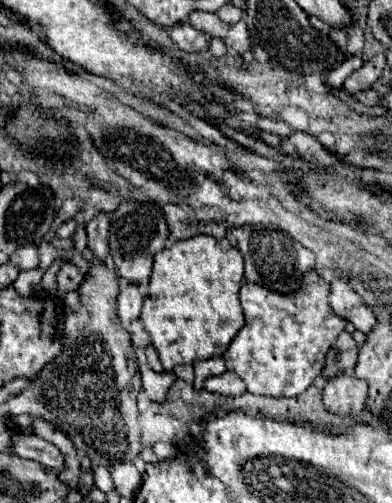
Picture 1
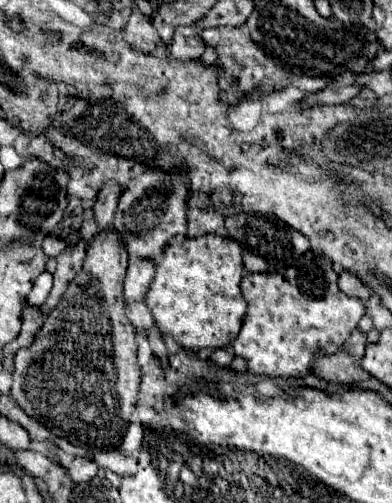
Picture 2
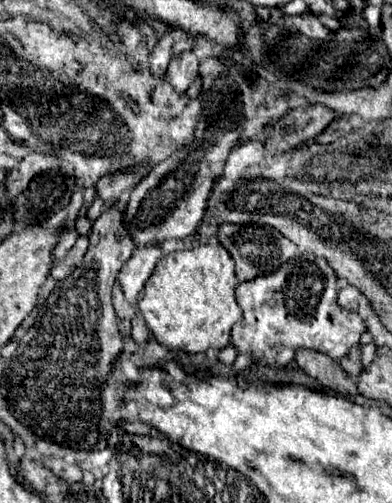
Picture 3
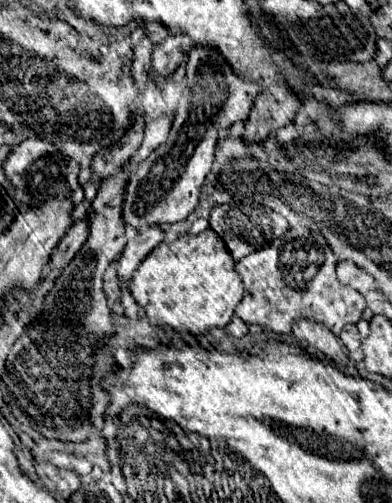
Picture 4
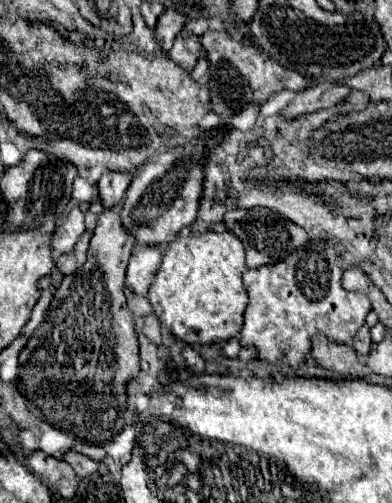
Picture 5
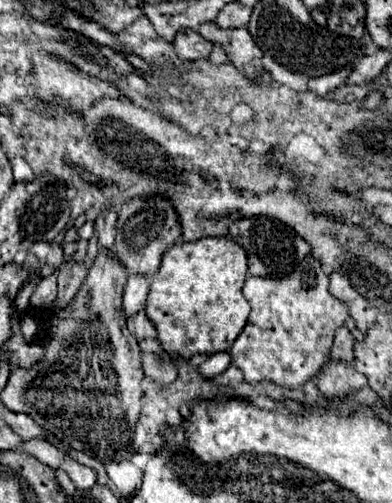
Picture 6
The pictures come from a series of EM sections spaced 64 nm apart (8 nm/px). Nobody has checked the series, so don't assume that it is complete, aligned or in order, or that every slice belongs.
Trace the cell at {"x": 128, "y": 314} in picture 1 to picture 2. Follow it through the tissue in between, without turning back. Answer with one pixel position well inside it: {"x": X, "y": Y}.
{"x": 140, "y": 274}

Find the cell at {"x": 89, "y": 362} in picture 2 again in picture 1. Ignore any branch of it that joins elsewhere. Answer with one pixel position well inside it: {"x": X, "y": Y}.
{"x": 90, "y": 391}

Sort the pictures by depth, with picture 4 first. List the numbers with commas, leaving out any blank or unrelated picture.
4, 3, 5, 2, 6, 1

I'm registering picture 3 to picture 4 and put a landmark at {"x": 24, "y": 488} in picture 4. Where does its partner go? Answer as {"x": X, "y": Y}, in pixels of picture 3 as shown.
{"x": 20, "y": 487}

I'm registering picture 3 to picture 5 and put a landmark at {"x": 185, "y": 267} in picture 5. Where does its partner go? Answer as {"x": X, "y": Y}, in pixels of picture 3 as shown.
{"x": 175, "y": 283}

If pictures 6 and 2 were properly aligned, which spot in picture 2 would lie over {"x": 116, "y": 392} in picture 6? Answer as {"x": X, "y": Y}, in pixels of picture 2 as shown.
{"x": 114, "y": 389}

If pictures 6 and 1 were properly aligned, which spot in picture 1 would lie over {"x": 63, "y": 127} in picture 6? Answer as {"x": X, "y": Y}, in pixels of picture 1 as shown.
{"x": 58, "y": 123}

